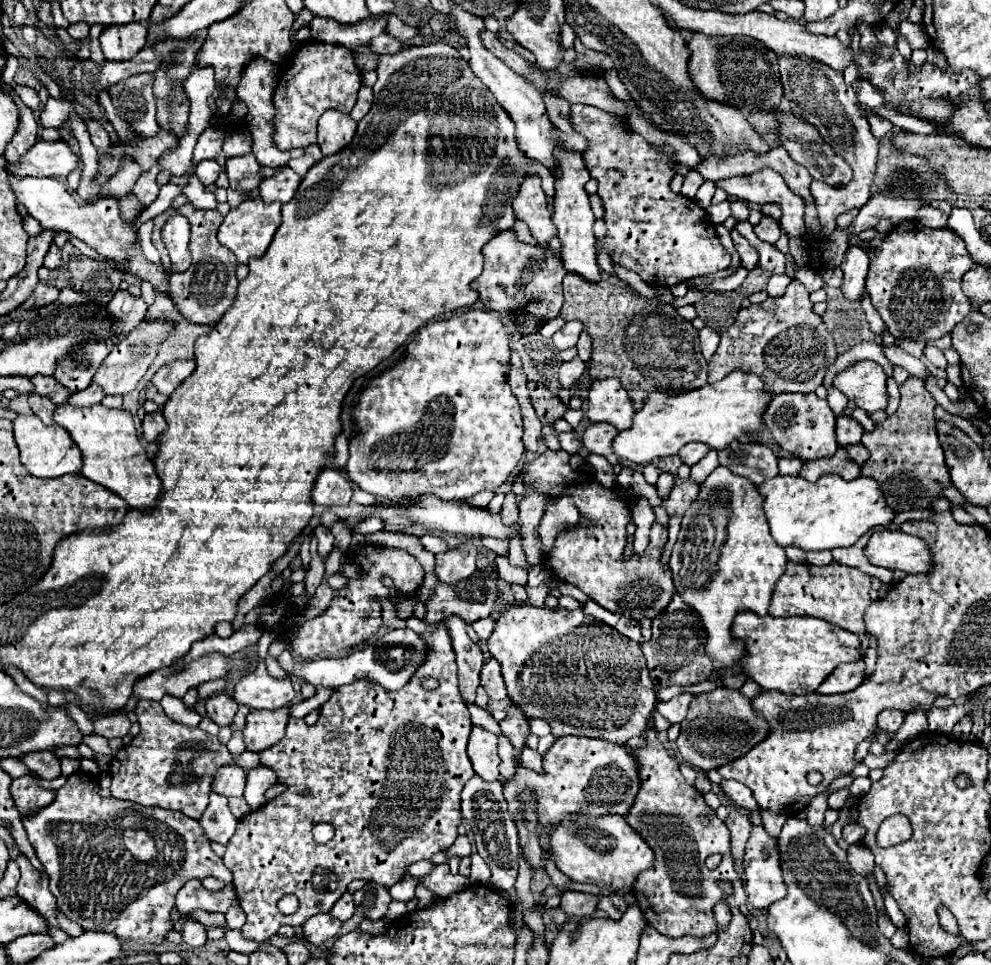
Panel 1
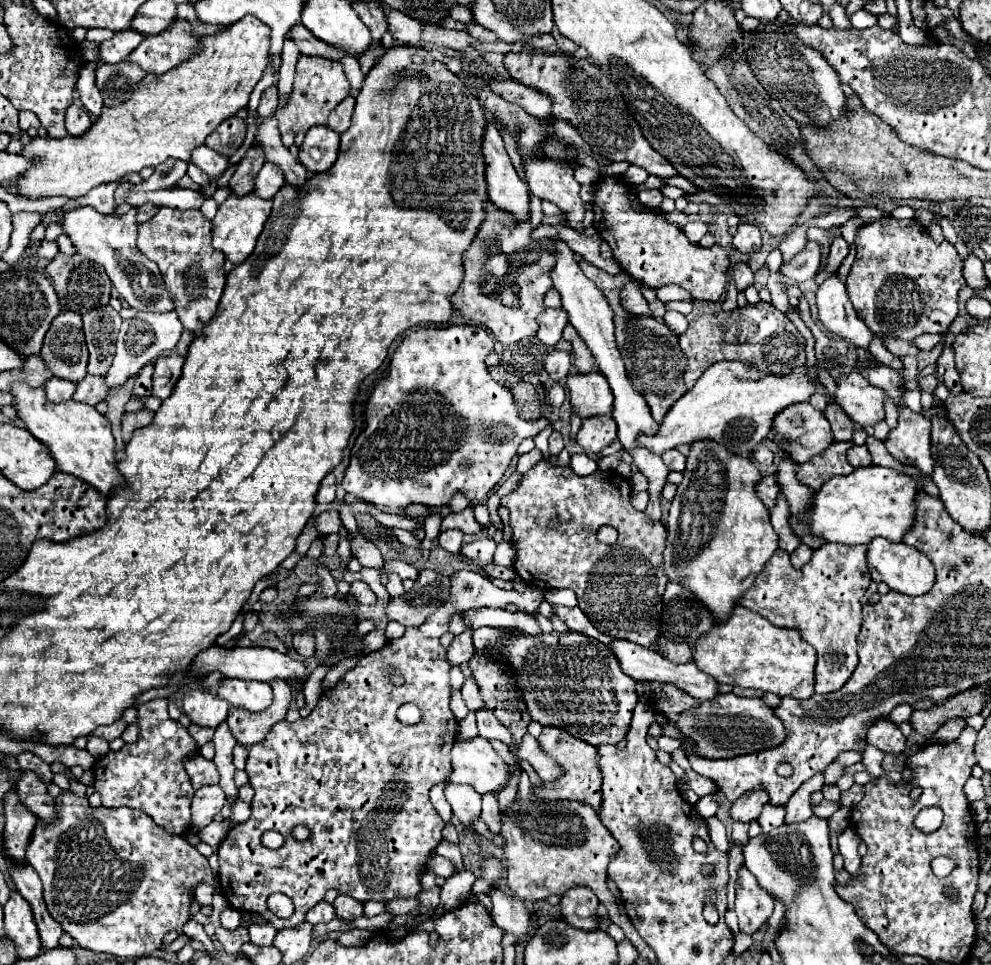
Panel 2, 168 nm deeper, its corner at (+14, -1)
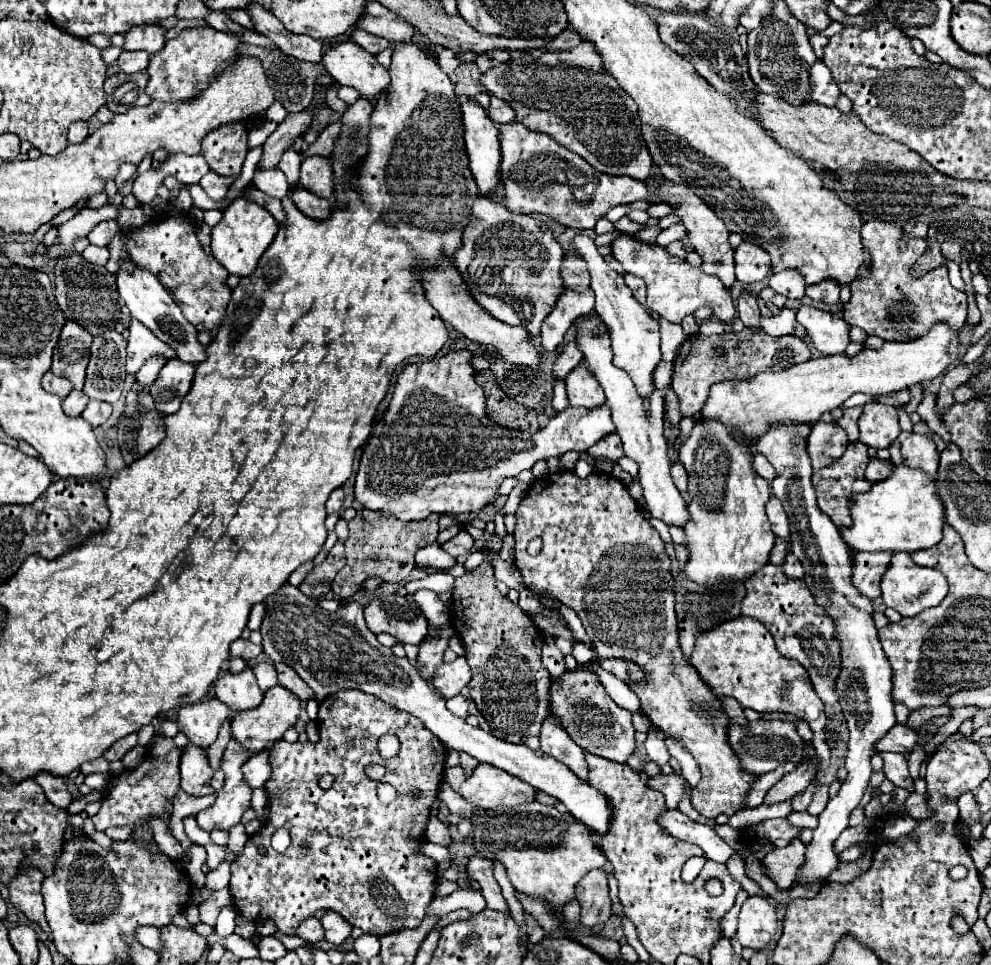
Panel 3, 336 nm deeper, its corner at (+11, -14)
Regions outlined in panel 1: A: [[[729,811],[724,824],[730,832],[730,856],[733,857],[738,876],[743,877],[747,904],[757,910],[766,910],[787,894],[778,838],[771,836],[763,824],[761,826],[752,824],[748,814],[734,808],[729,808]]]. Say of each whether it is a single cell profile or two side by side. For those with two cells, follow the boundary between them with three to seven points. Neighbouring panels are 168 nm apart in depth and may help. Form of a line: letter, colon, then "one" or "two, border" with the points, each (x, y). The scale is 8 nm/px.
A: two, border (752, 824), (744, 846), (742, 860), (743, 876)

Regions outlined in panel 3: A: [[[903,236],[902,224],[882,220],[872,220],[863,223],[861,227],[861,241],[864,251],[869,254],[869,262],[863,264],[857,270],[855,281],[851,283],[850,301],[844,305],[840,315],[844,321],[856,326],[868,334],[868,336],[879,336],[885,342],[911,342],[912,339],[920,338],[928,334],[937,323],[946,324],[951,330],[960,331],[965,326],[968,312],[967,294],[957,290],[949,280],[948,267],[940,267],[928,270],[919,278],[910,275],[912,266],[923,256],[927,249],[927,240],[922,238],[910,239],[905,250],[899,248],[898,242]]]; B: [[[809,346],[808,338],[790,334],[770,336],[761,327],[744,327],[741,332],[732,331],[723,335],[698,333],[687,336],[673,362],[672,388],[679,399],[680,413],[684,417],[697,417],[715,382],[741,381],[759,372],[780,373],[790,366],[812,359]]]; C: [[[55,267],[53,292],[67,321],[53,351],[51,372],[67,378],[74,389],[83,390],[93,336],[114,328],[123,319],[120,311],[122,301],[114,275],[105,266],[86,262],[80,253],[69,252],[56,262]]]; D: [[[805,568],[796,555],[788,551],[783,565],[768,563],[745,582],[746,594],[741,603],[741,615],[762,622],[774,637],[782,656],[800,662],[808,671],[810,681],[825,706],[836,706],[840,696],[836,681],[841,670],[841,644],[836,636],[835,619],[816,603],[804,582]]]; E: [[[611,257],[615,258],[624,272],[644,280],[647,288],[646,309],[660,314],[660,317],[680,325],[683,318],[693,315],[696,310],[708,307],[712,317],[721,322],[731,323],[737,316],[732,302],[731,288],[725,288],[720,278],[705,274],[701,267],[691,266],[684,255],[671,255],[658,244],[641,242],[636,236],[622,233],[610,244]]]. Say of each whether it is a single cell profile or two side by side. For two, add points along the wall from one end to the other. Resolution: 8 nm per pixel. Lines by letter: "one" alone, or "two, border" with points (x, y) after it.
A: one
B: one
C: two, border (67, 321), (75, 321), (92, 337)
D: two, border (782, 565), (781, 569), (789, 577), (802, 579)
E: one

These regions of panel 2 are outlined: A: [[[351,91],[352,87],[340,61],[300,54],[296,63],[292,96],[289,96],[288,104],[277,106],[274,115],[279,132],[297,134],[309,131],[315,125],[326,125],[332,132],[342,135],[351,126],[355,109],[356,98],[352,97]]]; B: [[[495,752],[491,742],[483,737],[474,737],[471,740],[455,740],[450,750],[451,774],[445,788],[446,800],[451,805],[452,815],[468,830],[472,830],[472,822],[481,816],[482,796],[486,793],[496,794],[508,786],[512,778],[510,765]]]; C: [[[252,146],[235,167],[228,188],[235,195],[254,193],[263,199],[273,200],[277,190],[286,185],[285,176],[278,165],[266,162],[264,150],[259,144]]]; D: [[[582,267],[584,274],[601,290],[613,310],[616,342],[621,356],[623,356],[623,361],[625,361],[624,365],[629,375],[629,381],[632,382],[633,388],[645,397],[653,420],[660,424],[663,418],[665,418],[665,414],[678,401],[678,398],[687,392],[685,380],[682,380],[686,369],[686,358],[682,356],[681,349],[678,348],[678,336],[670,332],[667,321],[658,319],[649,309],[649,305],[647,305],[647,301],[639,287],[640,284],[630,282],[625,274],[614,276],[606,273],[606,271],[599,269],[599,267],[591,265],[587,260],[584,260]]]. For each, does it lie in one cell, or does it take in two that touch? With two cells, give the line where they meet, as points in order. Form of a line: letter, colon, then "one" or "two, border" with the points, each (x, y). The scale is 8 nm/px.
A: two, border (350, 94), (328, 115), (326, 124)
B: two, border (448, 782), (470, 784), (480, 795)
C: two, border (265, 161), (254, 178), (254, 192)
D: two, border (629, 282), (618, 292), (620, 305), (630, 315), (656, 317)

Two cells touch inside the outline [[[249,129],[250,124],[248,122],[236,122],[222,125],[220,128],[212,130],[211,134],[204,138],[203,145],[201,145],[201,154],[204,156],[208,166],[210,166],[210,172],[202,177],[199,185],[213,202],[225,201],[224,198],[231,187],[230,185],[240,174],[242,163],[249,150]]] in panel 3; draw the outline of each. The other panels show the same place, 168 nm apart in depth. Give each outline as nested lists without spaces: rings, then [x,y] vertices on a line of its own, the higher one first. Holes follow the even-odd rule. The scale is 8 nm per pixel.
[[[236,122],[222,125],[204,138],[201,154],[210,171],[220,176],[239,176],[249,150],[249,129],[248,122]]]
[[[210,171],[208,174],[204,175],[199,182],[201,189],[204,189],[207,196],[212,199],[213,202],[225,201],[226,193],[231,187],[232,183],[237,177],[230,176],[220,176],[220,174],[215,174]]]

